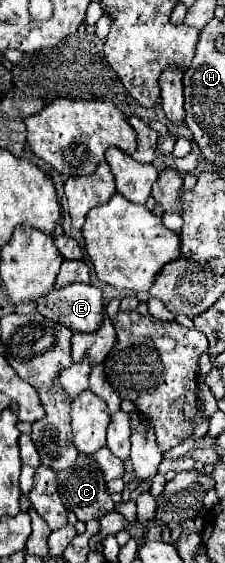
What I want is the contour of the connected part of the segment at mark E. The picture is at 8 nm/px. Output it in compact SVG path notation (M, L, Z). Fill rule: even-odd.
M71 283L35 299L37 311L71 331L95 331L103 321L103 293L89 283Z

